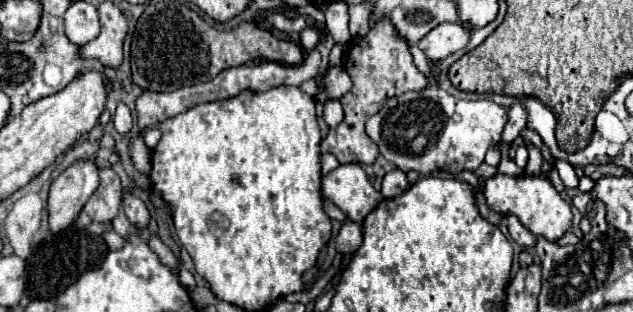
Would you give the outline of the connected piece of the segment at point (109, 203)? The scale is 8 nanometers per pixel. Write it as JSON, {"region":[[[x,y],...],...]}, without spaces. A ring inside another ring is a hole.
{"region":[[[113,168],[99,170],[99,178],[101,178],[99,188],[87,200],[85,212],[89,214],[91,220],[107,224],[119,212],[119,204],[121,204],[121,196],[123,196],[123,186],[121,186],[121,180],[119,180],[119,176],[117,176],[117,172]]]}

